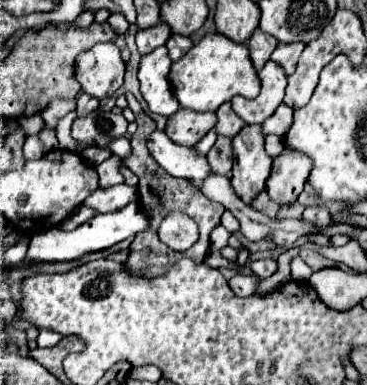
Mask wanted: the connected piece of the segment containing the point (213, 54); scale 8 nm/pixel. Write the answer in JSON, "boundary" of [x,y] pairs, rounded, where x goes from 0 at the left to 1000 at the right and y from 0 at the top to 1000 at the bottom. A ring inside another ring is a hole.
{"boundary":[[[594,83],[561,88],[507,145],[474,161],[458,203],[490,275],[529,291],[589,291],[599,270],[632,260],[643,244],[692,255],[708,239],[708,203],[681,161],[676,119],[643,114]]]}

